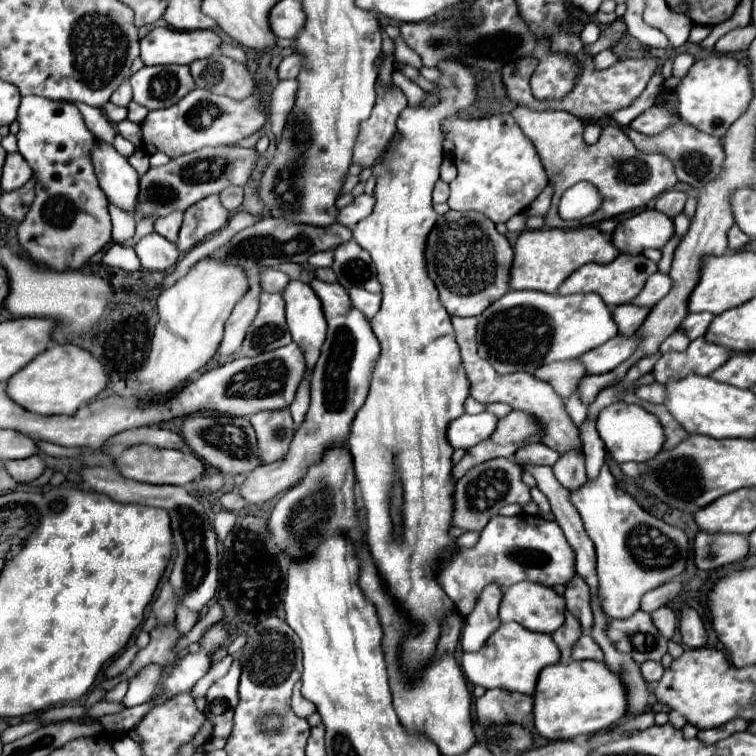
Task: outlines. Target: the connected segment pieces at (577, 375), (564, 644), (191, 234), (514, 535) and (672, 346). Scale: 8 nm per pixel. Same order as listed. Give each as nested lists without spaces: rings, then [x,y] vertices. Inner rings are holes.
[[[572,359],[572,361],[558,361],[558,363],[552,363],[552,365],[542,365],[540,369],[534,371],[534,377],[538,379],[544,379],[552,385],[552,389],[556,389],[556,393],[560,397],[570,397],[576,387],[578,387],[578,381],[586,375],[582,363],[578,359]]]
[[[568,613],[564,625],[552,633],[552,639],[556,641],[556,645],[562,653],[562,657],[560,657],[562,663],[568,663],[572,659],[572,645],[580,639],[580,635],[582,635],[582,629],[580,629],[578,619],[572,613]]]
[[[218,195],[206,197],[184,211],[184,223],[176,241],[180,253],[190,251],[204,237],[220,231],[228,223],[228,211],[220,205]]]
[[[520,513],[514,517],[500,517],[500,515],[492,517],[480,535],[480,541],[474,547],[460,549],[454,557],[450,557],[448,561],[444,561],[440,565],[438,581],[444,589],[444,593],[456,603],[458,611],[462,615],[468,615],[474,609],[476,597],[488,583],[498,583],[502,587],[510,587],[520,581],[534,581],[534,583],[554,587],[554,585],[566,585],[574,575],[576,575],[576,553],[572,553],[572,547],[568,545],[560,525],[556,525],[556,521],[542,519],[540,515]]]
[[[678,329],[676,333],[672,333],[662,345],[660,345],[660,353],[668,353],[668,351],[684,351],[690,345],[690,339]]]

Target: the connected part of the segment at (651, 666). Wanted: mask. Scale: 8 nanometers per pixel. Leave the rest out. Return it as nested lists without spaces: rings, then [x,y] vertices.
[[[646,661],[646,663],[640,665],[640,669],[642,669],[642,675],[644,675],[644,679],[646,679],[648,683],[660,681],[660,677],[662,677],[662,673],[664,673],[662,665],[656,663],[656,661]]]

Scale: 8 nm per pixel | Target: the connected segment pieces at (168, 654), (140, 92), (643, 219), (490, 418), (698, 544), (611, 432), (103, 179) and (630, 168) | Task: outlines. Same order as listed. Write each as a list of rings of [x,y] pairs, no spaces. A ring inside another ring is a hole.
[[[168,625],[168,627],[162,627],[162,629],[154,629],[152,633],[150,633],[150,643],[144,647],[144,649],[140,649],[138,651],[138,655],[134,657],[134,661],[130,663],[130,667],[124,671],[124,673],[120,674],[115,681],[109,681],[108,679],[104,679],[107,681],[103,682],[103,688],[105,686],[114,687],[120,681],[128,679],[128,677],[134,677],[144,665],[150,665],[150,663],[158,663],[158,665],[172,665],[174,663],[174,659],[178,657],[176,653],[172,653],[172,647],[174,647],[174,643],[180,639],[180,635],[176,633],[176,629],[174,629],[174,625]]]
[[[188,65],[142,67],[130,77],[130,85],[134,89],[134,101],[150,111],[174,105],[196,87]]]
[[[646,209],[618,223],[612,243],[620,253],[642,255],[646,249],[662,249],[672,235],[672,219],[656,209]]]
[[[490,411],[478,415],[462,415],[450,423],[448,441],[454,449],[470,449],[472,445],[478,445],[480,441],[490,437],[498,421],[500,419]]]
[[[700,531],[694,539],[694,559],[700,569],[716,569],[736,559],[742,559],[750,551],[748,539],[740,533],[716,533],[706,535]]]
[[[622,401],[612,403],[606,409],[602,409],[598,415],[596,427],[598,427],[600,439],[604,441],[608,453],[612,455],[612,459],[616,463],[626,463],[626,461],[644,463],[648,459],[652,459],[664,443],[664,429],[662,429],[660,421],[652,413],[646,413],[642,407],[628,405]]]
[[[96,141],[92,161],[100,189],[106,193],[108,201],[126,213],[136,213],[140,177],[132,165],[128,165],[126,157],[122,157],[112,145]]]
[[[516,107],[512,111],[512,117],[524,129],[524,133],[534,141],[540,159],[544,163],[544,169],[550,181],[554,183],[554,197],[552,197],[552,207],[546,213],[546,227],[576,229],[576,227],[596,225],[604,219],[614,219],[616,215],[644,207],[660,193],[674,189],[678,185],[672,161],[668,161],[668,157],[660,153],[640,153],[618,125],[612,123],[604,125],[598,143],[586,145],[582,139],[582,125],[580,121],[576,121],[576,117],[572,117],[572,113],[552,111],[552,109],[534,111],[528,107]],[[580,181],[590,181],[592,185],[596,185],[604,199],[604,205],[594,215],[584,217],[580,221],[562,221],[558,217],[558,201],[568,187]]]

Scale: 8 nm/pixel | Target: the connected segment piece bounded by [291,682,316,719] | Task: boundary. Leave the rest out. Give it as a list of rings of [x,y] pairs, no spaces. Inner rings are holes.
[[[300,682],[296,683],[293,689],[291,706],[294,709],[294,713],[296,715],[300,715],[300,717],[310,717],[316,709],[314,709],[314,705],[308,701],[308,699],[304,699],[302,695],[300,695]]]

